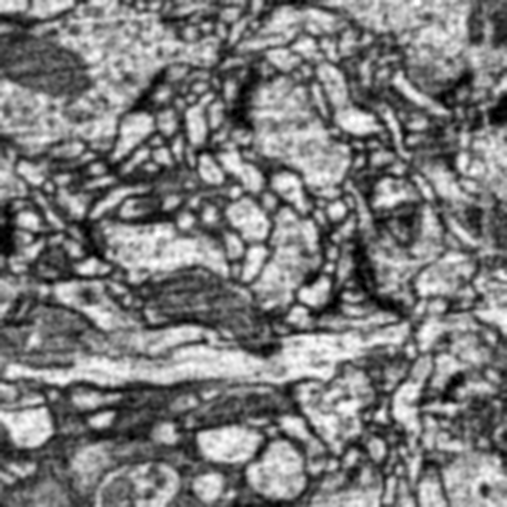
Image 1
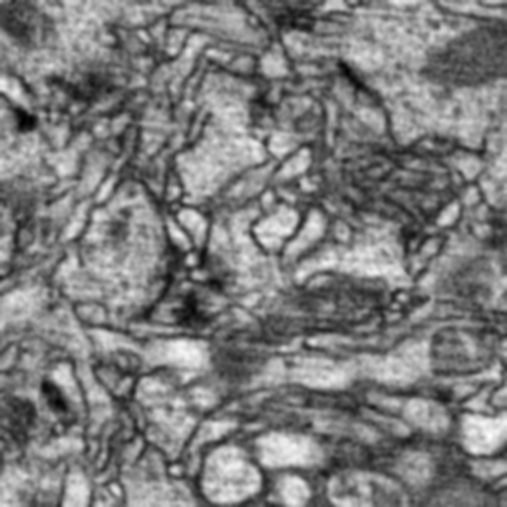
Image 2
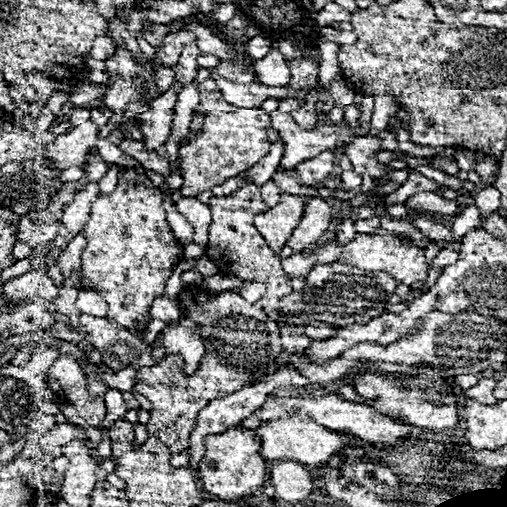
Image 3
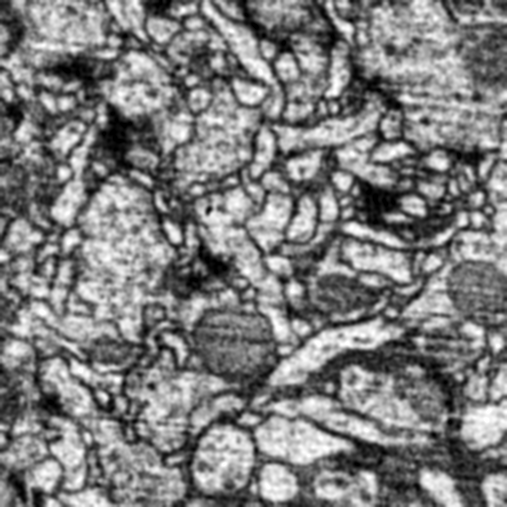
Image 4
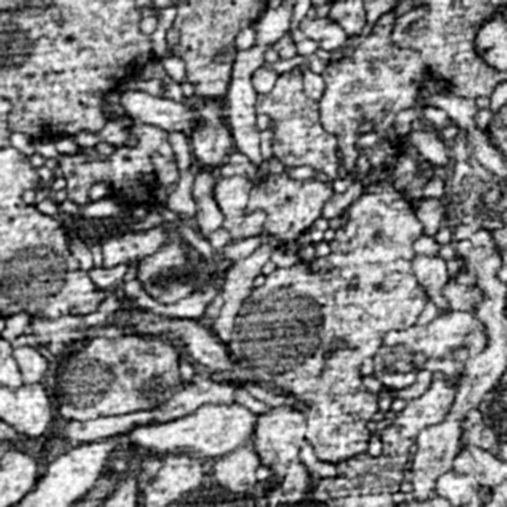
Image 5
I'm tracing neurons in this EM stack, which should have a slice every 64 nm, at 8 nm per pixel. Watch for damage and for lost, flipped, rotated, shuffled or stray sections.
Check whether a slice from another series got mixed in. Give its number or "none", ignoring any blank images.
none

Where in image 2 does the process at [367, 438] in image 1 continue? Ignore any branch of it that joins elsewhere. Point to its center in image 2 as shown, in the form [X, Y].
[135, 449]

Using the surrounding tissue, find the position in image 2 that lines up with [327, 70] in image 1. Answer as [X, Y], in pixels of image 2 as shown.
[179, 64]

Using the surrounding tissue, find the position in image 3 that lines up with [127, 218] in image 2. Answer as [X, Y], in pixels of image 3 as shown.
[128, 210]

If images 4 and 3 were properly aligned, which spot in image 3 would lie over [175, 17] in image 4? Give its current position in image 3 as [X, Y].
[165, 18]

